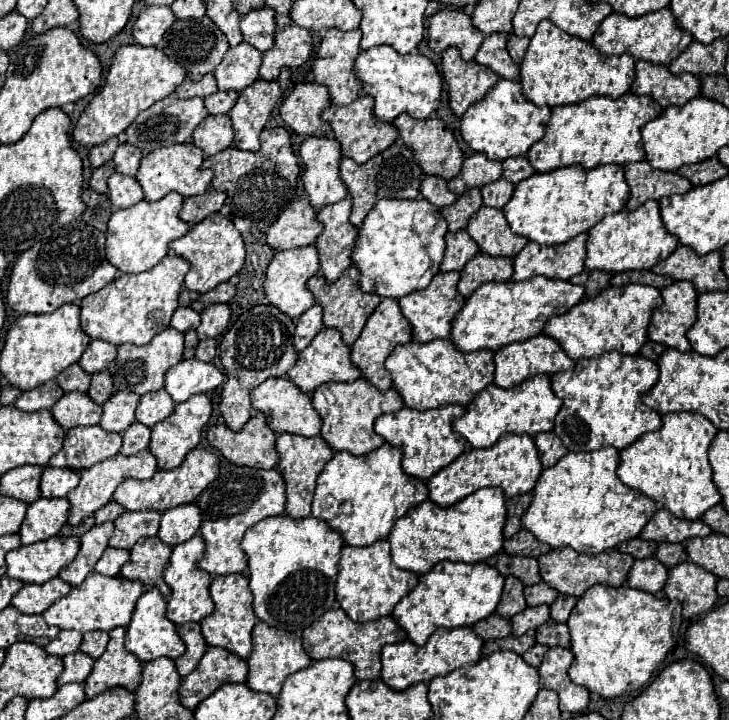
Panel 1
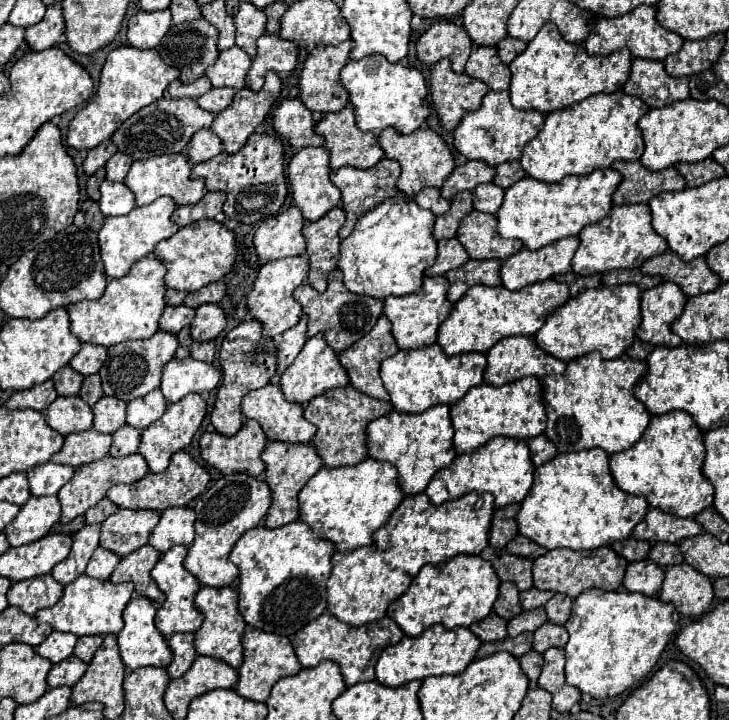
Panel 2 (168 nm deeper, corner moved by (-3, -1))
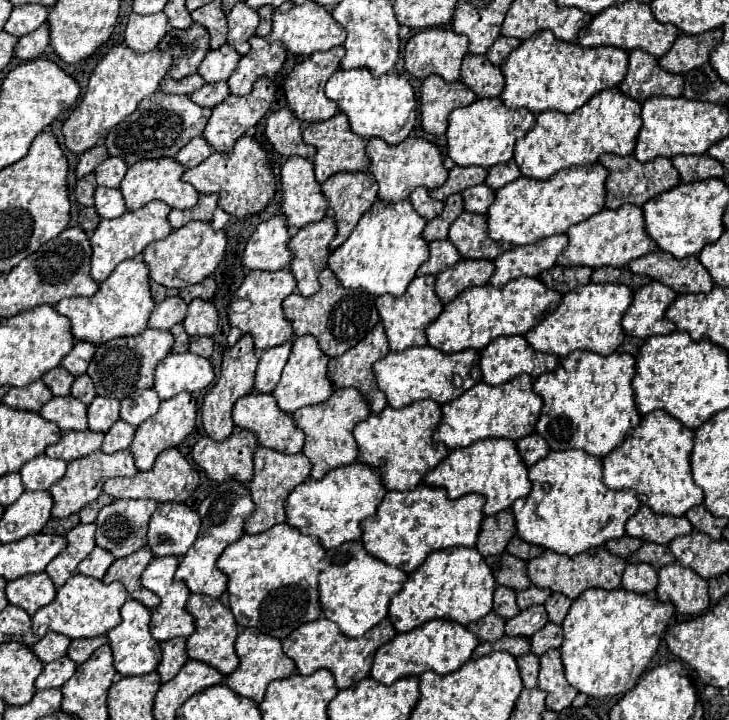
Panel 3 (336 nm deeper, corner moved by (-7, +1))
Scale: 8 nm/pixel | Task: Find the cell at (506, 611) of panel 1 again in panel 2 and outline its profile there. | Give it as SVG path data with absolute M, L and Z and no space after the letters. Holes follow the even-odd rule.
M501 582L499 588L499 598L493 606L493 612L505 620L515 618L521 612L521 604L519 604L519 590L513 582Z

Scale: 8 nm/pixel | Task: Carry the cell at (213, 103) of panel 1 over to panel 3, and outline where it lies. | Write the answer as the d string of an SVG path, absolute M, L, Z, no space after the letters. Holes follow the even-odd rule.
M215 82L215 84L203 84L199 90L195 90L193 94L189 94L189 98L203 106L203 108L213 108L215 104L223 102L225 96L229 94L229 88L225 82Z

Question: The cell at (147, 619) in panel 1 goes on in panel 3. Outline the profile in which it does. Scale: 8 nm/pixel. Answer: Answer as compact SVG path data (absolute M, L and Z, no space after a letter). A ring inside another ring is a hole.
M127 600L121 608L121 624L107 630L109 646L113 652L113 664L121 676L143 676L153 672L155 664L159 664L159 642L149 634L149 622L151 612L143 608L143 604Z

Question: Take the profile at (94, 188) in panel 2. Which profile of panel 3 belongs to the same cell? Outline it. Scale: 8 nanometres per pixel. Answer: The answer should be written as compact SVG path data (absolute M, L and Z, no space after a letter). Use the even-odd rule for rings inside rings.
M89 174L87 178L77 180L77 184L75 184L75 200L77 200L77 204L81 204L81 206L93 206L95 188L97 188L97 182L95 182L93 174Z

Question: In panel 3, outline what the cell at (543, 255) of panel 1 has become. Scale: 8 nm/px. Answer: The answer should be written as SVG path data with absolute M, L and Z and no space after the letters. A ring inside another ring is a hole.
M555 234L549 238L543 238L535 244L515 246L503 254L499 254L493 264L495 272L489 280L491 286L503 286L509 280L515 280L519 276L539 276L543 270L549 270L555 266L557 256L567 248L567 236Z

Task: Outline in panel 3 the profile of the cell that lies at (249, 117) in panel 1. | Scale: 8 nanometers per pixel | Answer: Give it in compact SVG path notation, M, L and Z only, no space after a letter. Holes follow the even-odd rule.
M259 78L253 84L251 94L247 94L247 96L229 94L221 104L213 106L211 118L203 130L203 138L209 142L209 146L215 152L229 152L233 148L233 144L237 142L237 138L241 138L249 128L253 128L267 114L271 102L275 100L275 92L277 92L277 88L273 86L273 82L269 78Z

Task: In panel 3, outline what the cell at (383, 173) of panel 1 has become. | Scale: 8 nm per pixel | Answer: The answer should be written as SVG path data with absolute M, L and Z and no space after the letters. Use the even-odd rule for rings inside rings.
M339 172L321 184L321 192L337 224L337 234L329 244L329 250L335 250L375 202L375 180L367 172Z

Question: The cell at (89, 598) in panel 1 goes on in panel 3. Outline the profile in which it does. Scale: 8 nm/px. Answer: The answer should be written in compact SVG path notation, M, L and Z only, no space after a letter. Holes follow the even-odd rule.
M75 574L63 586L57 588L55 600L37 612L33 616L33 622L39 626L45 624L49 626L49 630L59 632L67 638L93 638L105 634L107 630L115 628L115 624L119 624L119 610L125 604L125 600L127 592L123 592L121 584L103 584L101 580Z

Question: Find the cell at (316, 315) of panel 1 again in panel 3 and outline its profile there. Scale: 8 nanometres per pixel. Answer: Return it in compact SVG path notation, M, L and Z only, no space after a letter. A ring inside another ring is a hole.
M291 342L283 346L275 346L261 354L257 370L255 370L255 386L253 386L257 392L269 394L275 388L275 384L281 378L281 370L287 362L289 352L291 352Z

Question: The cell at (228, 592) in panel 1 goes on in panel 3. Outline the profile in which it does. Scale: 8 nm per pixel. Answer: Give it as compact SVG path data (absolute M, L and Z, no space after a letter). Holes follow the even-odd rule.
M197 594L189 596L189 600L185 604L185 610L195 620L195 632L187 638L187 644L185 644L187 656L191 660L199 660L199 662L205 662L205 664L213 666L223 676L229 676L237 668L237 664L239 664L235 660L235 650L233 650L235 636L237 636L237 624L235 624L235 618L231 616L231 610L227 606L223 606L215 598L197 596Z

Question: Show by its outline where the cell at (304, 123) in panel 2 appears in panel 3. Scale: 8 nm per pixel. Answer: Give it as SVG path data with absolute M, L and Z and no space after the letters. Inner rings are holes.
M281 108L277 112L271 112L265 124L265 138L271 142L273 150L281 156L301 156L309 158L315 156L315 148L307 148L303 140L299 140L301 122L291 116L289 108Z

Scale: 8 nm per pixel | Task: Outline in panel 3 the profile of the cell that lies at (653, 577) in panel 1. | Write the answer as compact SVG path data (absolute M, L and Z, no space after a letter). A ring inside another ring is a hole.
M627 564L621 586L629 592L647 594L657 586L657 570L651 564Z

